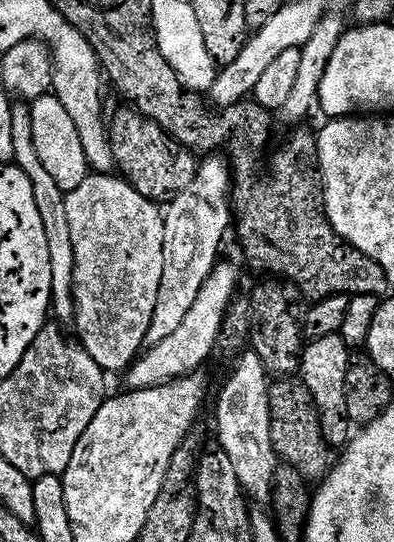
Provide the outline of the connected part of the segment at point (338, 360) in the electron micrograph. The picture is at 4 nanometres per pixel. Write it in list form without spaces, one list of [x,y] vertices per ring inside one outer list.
[[[340,333],[308,342],[301,354],[300,380],[305,383],[307,391],[314,397],[318,417],[322,423],[323,439],[337,451],[344,450],[351,440],[351,432],[349,433],[351,422],[347,415],[347,391],[345,390],[345,373],[350,364],[351,350]]]

